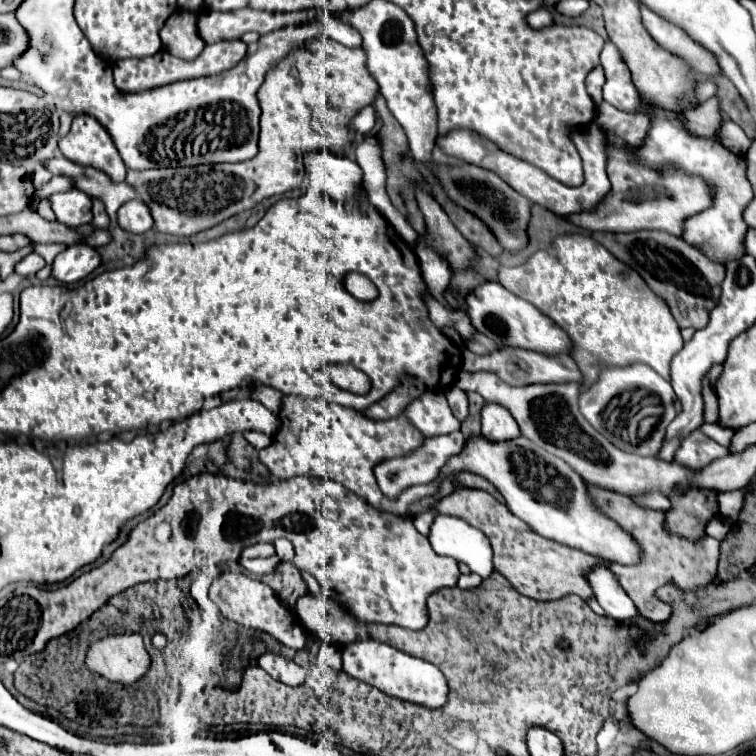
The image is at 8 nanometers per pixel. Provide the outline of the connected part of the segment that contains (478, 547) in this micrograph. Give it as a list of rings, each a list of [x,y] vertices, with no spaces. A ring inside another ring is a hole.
[[[436,516],[428,540],[436,554],[464,562],[482,578],[488,578],[494,570],[488,538],[480,530],[466,526],[466,522],[460,522],[460,518]]]

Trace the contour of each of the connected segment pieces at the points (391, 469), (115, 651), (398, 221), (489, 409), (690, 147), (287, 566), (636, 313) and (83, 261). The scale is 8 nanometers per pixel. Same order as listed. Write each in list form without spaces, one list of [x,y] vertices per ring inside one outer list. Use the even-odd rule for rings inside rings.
[[[452,432],[452,434],[446,434],[446,436],[424,438],[422,446],[418,446],[418,448],[412,450],[412,452],[408,452],[406,456],[388,458],[388,460],[382,460],[380,464],[376,464],[376,468],[374,468],[376,482],[378,482],[378,486],[380,486],[380,490],[384,492],[386,498],[396,500],[396,498],[398,498],[406,488],[410,488],[410,486],[428,484],[428,482],[436,480],[438,474],[440,474],[440,470],[446,466],[448,458],[460,454],[462,448],[464,448],[464,438],[462,438],[460,432]]]
[[[140,634],[106,636],[94,642],[86,654],[86,666],[118,684],[134,684],[150,666]]]
[[[366,138],[362,144],[356,146],[356,162],[362,168],[362,186],[368,194],[368,198],[374,202],[374,206],[380,210],[380,214],[392,224],[392,228],[410,244],[416,242],[416,230],[408,224],[406,216],[400,214],[388,194],[386,194],[386,172],[384,164],[380,160],[380,148],[376,144],[376,138]]]
[[[486,404],[482,408],[482,436],[490,442],[508,442],[520,436],[516,420],[502,406]]]
[[[656,118],[650,140],[646,140],[642,148],[630,148],[630,150],[636,152],[636,156],[646,166],[662,166],[664,162],[672,162],[674,166],[680,166],[692,174],[700,174],[712,186],[712,194],[714,194],[712,208],[686,222],[686,242],[696,246],[708,258],[726,264],[732,258],[740,258],[740,238],[744,238],[744,230],[748,230],[742,212],[752,200],[752,188],[746,178],[746,166],[742,156],[748,152],[750,138],[732,120],[726,120],[722,124],[718,138],[710,138],[710,140],[698,138],[682,128],[676,128],[666,118]],[[718,138],[722,146],[720,142],[714,142]]]
[[[280,562],[276,570],[272,574],[262,576],[262,580],[276,592],[280,602],[290,610],[294,610],[296,600],[308,592],[300,570],[296,570],[292,562]]]
[[[562,234],[546,250],[538,250],[522,266],[498,268],[498,282],[520,296],[522,300],[536,306],[542,314],[548,314],[560,328],[568,332],[574,342],[572,358],[584,374],[584,386],[592,386],[604,368],[628,366],[642,362],[654,368],[662,378],[668,380],[668,366],[674,354],[680,352],[684,340],[680,328],[668,308],[668,304],[650,290],[644,278],[618,258],[614,258],[602,244],[584,234]]]
[[[68,246],[52,262],[50,276],[62,284],[74,284],[100,266],[100,256],[90,246]]]

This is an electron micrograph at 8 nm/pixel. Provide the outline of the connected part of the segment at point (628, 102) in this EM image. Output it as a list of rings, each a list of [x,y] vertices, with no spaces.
[[[606,42],[602,48],[600,66],[604,68],[606,78],[603,99],[618,110],[634,112],[640,106],[640,96],[636,94],[636,86],[632,86],[630,70],[622,60],[620,50],[612,42]]]

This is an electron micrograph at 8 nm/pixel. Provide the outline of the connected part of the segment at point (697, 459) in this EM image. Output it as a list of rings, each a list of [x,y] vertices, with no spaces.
[[[694,430],[686,438],[682,438],[674,460],[682,462],[682,466],[688,466],[692,470],[700,470],[700,466],[706,466],[710,460],[722,458],[726,454],[728,454],[728,448],[704,436],[702,430]]]

